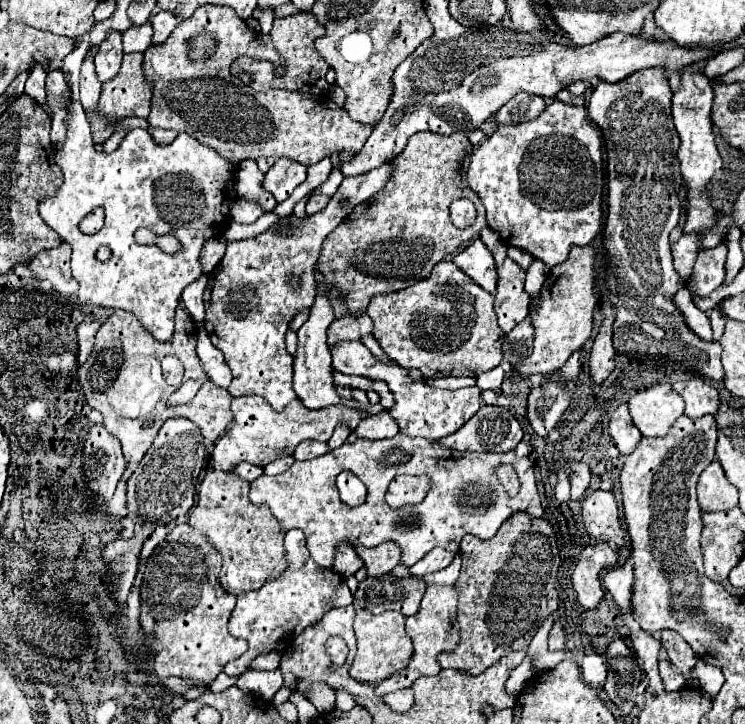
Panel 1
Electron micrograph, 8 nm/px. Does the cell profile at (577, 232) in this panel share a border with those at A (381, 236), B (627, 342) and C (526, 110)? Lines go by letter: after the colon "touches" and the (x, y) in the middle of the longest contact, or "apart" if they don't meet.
A: touches (475, 190)
B: touches (604, 198)
C: touches (526, 121)

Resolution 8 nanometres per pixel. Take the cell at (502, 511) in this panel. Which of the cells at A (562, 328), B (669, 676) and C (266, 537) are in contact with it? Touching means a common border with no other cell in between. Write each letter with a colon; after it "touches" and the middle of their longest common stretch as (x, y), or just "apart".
A: apart
B: apart
C: touches (266, 506)

